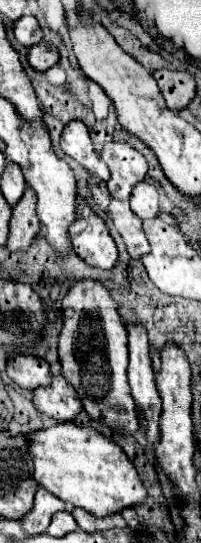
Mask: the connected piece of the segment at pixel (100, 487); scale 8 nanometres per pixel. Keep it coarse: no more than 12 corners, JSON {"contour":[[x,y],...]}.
{"contour":[[92,427],[28,435],[40,487],[104,517],[146,501],[124,451]]}

